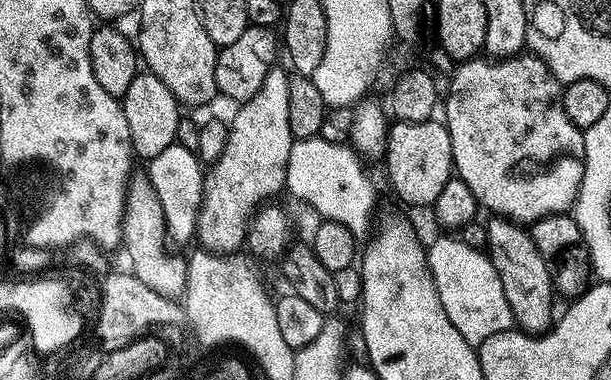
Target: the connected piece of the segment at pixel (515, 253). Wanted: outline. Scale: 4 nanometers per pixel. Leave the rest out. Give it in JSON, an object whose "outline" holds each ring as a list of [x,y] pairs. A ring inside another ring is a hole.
{"outline":[[[491,216],[486,219],[487,244],[485,253],[490,258],[493,268],[497,268],[497,276],[501,276],[501,288],[505,288],[505,298],[515,316],[515,326],[533,335],[544,333],[552,325],[551,294],[553,295],[553,270],[548,259],[537,252],[537,244],[533,244],[533,236],[526,225],[512,222],[510,218]]]}

